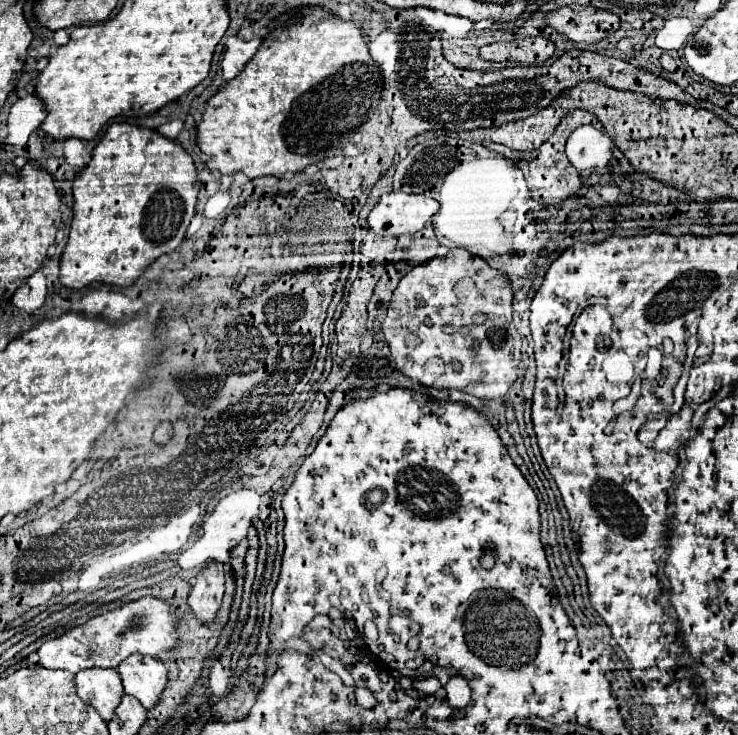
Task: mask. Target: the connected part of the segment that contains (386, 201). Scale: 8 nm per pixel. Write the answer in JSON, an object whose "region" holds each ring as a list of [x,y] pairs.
{"region":[[[386,193],[368,215],[368,225],[382,237],[420,231],[438,211],[438,201],[426,195]]]}

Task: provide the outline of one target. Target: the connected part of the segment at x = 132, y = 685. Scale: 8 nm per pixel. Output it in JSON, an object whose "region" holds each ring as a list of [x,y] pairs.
{"region":[[[130,655],[126,663],[120,663],[118,673],[126,695],[136,697],[146,709],[154,709],[160,703],[168,683],[166,665],[160,659]]]}

